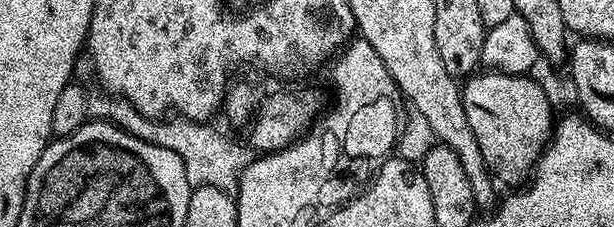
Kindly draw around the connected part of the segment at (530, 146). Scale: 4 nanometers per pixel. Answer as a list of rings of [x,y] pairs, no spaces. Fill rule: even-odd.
[[[496,71],[474,72],[460,86],[460,90],[463,108],[467,113],[468,126],[471,127],[476,142],[479,143],[479,151],[482,152],[489,172],[501,185],[503,183],[513,185],[509,187],[520,186],[537,168],[537,161],[545,152],[549,138],[553,136],[555,128],[553,110],[555,109],[550,102],[550,94],[545,93],[543,87],[533,82],[528,75]]]

